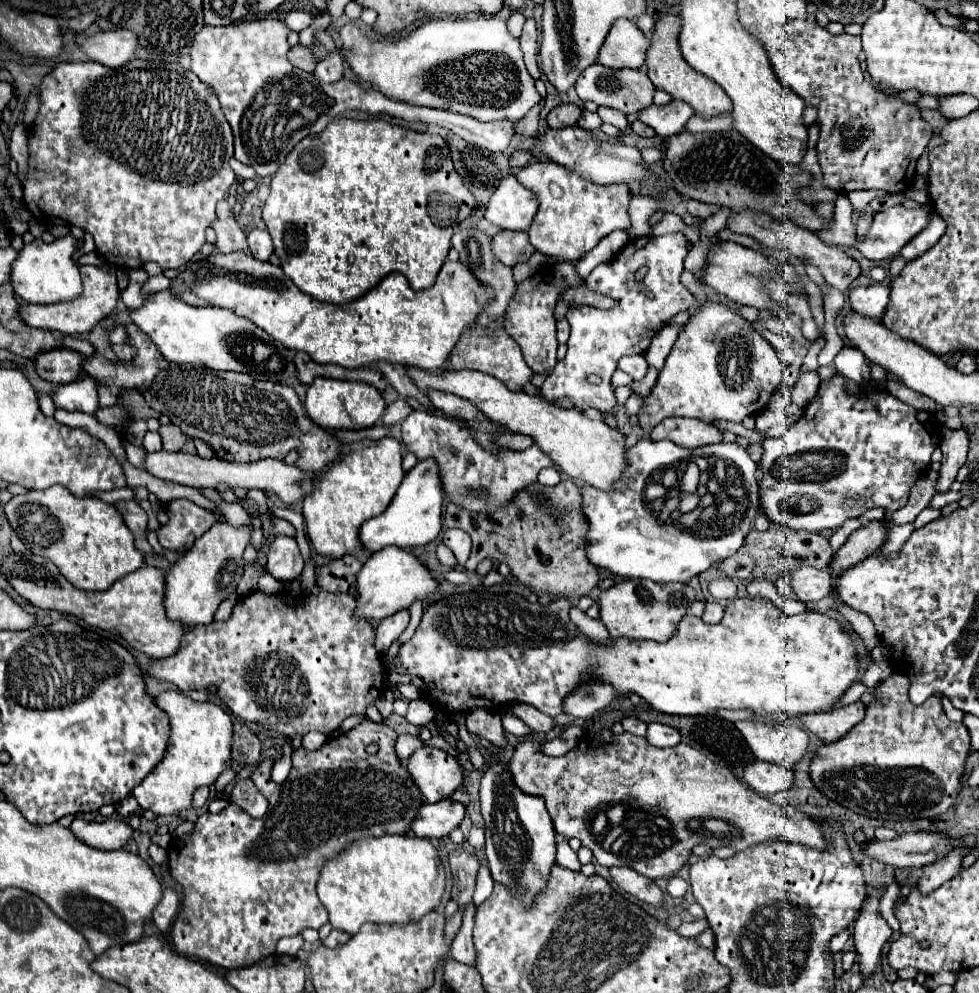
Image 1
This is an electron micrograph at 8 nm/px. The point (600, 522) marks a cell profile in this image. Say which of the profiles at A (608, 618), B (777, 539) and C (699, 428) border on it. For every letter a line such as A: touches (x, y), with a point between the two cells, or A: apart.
A: touches (656, 581)
B: touches (740, 547)
C: touches (682, 446)

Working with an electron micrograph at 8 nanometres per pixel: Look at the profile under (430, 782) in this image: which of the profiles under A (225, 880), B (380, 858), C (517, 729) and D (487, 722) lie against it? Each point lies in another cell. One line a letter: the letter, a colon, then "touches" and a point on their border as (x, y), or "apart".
A: touches (415, 783)
B: apart
C: apart
D: apart

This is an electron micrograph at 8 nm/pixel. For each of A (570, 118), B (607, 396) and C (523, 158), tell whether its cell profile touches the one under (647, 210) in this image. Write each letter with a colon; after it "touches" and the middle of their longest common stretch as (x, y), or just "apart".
A: apart
B: touches (640, 237)
C: apart

